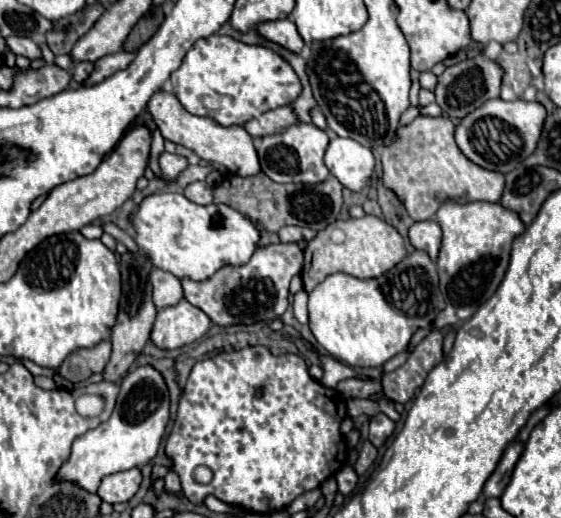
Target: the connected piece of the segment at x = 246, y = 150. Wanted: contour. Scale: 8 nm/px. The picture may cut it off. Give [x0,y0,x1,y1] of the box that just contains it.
[147,89,259,177]

